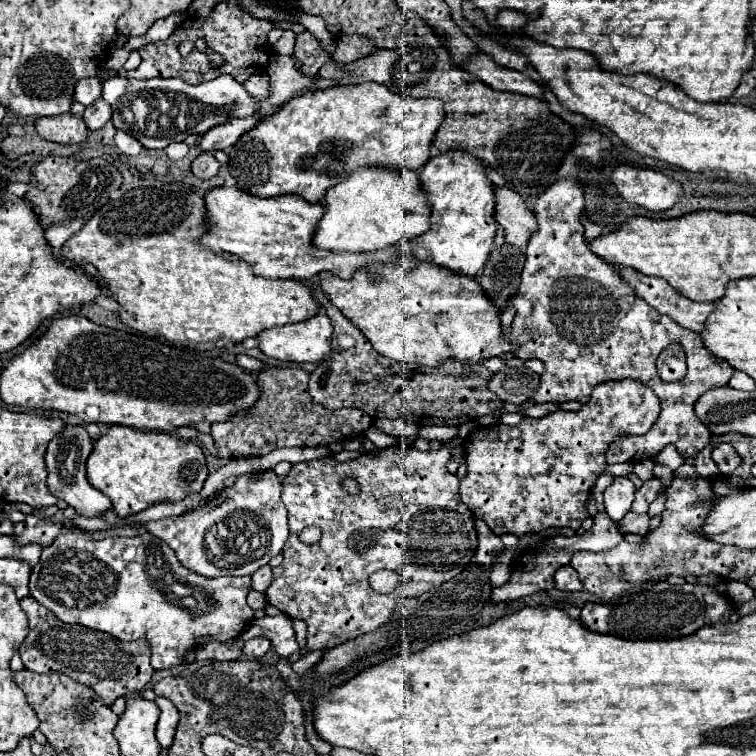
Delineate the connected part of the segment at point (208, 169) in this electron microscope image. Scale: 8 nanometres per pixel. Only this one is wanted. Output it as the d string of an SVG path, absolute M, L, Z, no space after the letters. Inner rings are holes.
M202 152L192 162L192 174L196 178L212 178L218 174L218 170L220 170L220 162L214 158L212 152Z

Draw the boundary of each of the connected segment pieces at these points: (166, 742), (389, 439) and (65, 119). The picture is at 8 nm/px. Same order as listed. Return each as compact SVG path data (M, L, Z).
M156 698L156 704L158 704L160 712L162 712L160 720L158 720L158 728L156 728L156 738L158 738L162 748L170 748L170 744L174 740L176 726L178 726L178 710L166 698Z
M372 424L372 428L368 428L368 432L364 432L364 436L376 446L376 448L384 448L384 446L392 446L396 442L396 436L382 432L376 424Z
M70 112L52 118L38 118L36 130L44 140L58 144L78 144L88 136L88 128L84 120Z

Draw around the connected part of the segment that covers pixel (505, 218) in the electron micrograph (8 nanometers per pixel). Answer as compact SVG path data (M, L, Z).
M494 186L496 194L496 222L506 232L506 242L524 250L532 232L536 230L536 218L532 212L524 206L524 198L516 194L508 186Z

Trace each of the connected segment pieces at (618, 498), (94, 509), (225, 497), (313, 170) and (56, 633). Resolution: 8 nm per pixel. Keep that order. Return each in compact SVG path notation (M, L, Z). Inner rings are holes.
M616 478L612 486L604 490L604 504L608 510L608 516L616 522L622 520L624 514L630 510L634 502L634 484L628 478Z
M68 426L60 436L56 436L48 444L46 452L46 466L48 466L48 490L64 500L68 506L76 510L76 514L84 518L96 518L112 510L112 500L104 496L100 490L96 490L88 480L86 480L86 458L92 452L92 440L88 432L82 426Z
M262 470L262 472L250 472L244 476L238 476L232 488L224 488L218 496L214 496L204 508L192 510L182 516L174 518L162 518L146 524L146 532L160 538L166 542L174 552L180 564L184 564L188 570L206 576L206 578L216 578L216 576L250 576L268 560L276 554L280 554L284 542L290 536L288 530L288 512L286 506L280 500L282 484L274 470Z
M364 82L358 86L334 86L328 90L314 90L314 92L306 92L302 96L292 98L290 102L286 102L282 108L278 108L274 114L270 114L268 118L264 118L264 122L260 122L256 128L252 128L252 132L246 132L234 146L232 146L232 154L230 154L230 172L236 178L236 186L248 194L254 196L280 196L280 194L296 194L312 204L322 202L324 192L332 186L338 184L340 180L344 180L344 176L356 168L364 168L364 166L376 166L376 168L398 168L402 172L416 172L420 170L428 160L430 160L430 144L432 138L436 134L436 130L440 128L440 124L444 122L444 108L442 102L436 98L404 98L404 96L396 96L394 92L388 92L388 88L384 88L382 84L376 82Z
M30 596L22 598L20 604L30 620L30 632L20 646L20 658L28 670L38 674L70 674L72 680L92 688L104 706L112 706L112 702L120 696L140 692L150 682L154 668L150 666L150 644L146 640L120 642L104 632L64 624L56 620L48 608L40 608L40 604L36 604Z

